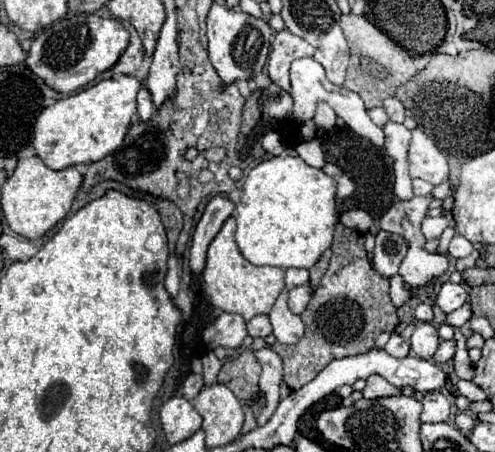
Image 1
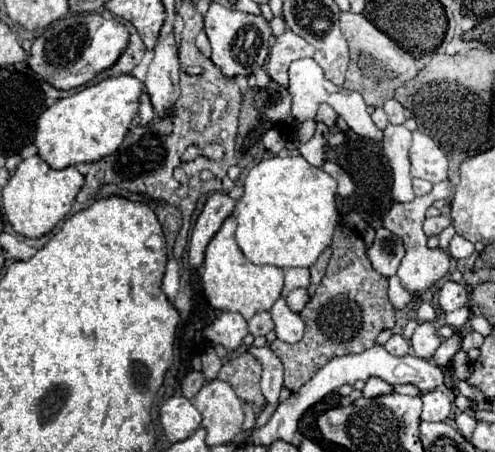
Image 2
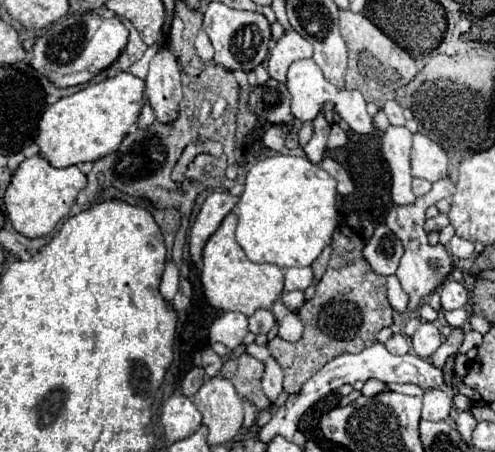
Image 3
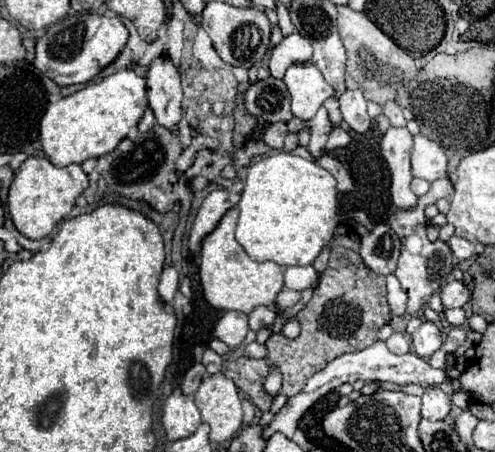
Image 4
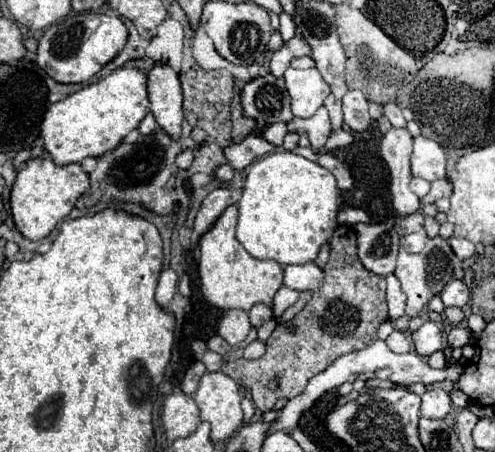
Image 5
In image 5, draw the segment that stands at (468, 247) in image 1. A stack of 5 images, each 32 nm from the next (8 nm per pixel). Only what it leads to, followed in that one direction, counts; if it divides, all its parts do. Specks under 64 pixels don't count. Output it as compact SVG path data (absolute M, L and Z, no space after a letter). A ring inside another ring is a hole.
M450 238L448 240L450 242L450 246L452 246L452 250L454 250L454 254L458 256L458 258L470 258L470 256L474 256L476 254L476 250L474 250L474 244L472 242L468 242L468 240L464 240L464 238Z

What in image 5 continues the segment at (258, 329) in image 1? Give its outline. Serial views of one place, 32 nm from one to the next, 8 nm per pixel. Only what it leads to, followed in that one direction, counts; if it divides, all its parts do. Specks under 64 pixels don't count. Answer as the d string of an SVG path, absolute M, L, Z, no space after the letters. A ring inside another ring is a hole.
M254 304L250 308L250 322L254 328L260 328L262 324L266 324L270 318L272 318L272 308L266 306L266 304Z

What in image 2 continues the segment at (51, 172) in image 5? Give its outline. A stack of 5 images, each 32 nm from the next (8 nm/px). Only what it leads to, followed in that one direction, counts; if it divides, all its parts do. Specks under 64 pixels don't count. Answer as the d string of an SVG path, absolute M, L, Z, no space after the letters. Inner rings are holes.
M32 156L22 160L12 178L8 180L2 192L2 206L14 232L26 238L40 238L52 232L52 228L70 212L72 202L82 186L84 176L76 170L76 166L54 170L40 156Z

